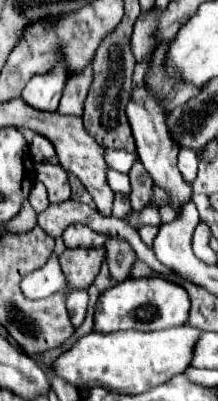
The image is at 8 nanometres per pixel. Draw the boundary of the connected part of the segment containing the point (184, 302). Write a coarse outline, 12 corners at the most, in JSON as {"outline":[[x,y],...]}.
{"outline":[[130,277],[100,293],[94,329],[156,331],[188,321],[184,287]]}

